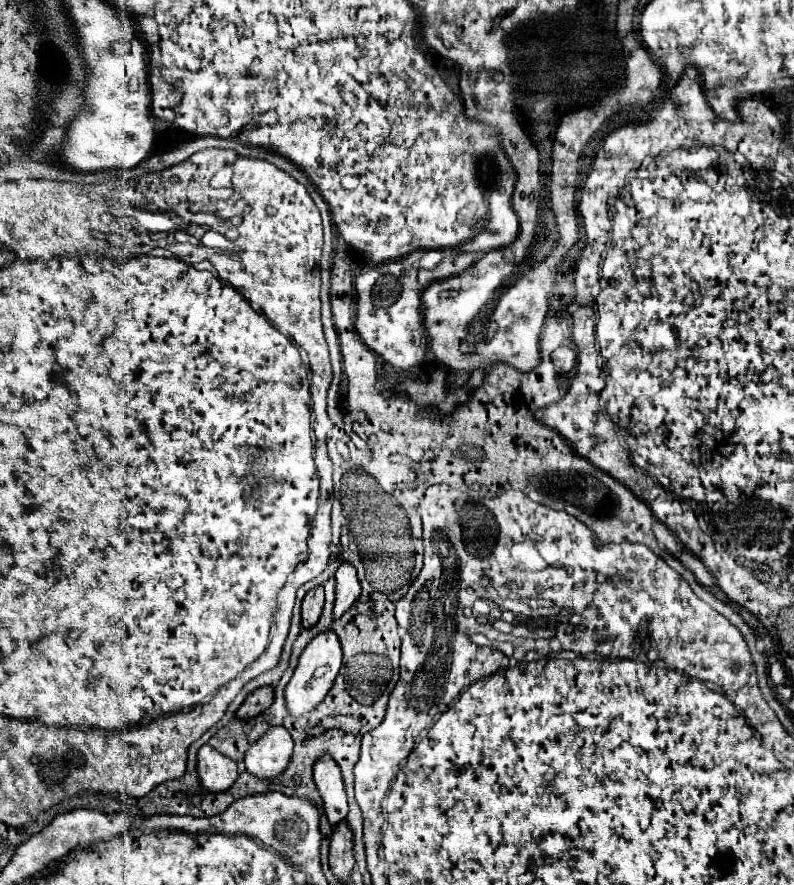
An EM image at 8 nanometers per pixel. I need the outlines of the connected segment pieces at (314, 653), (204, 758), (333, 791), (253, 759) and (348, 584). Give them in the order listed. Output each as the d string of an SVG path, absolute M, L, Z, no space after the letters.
M331 628L315 634L315 638L301 652L295 674L285 688L285 700L287 700L287 708L289 708L291 716L299 718L299 716L307 714L309 710L313 710L313 706L317 706L327 696L327 692L333 686L335 676L341 668L341 658L343 658L341 644L339 644L337 634Z
M209 744L201 746L199 750L197 772L199 772L201 784L211 792L227 790L239 776L237 762L229 756L223 756Z
M323 754L315 762L315 784L323 798L323 810L329 822L335 826L337 822L345 820L347 808L347 792L341 776L339 764L333 760L331 754Z
M271 726L245 754L245 768L259 778L281 774L293 754L293 738L285 726Z
M343 562L337 568L337 600L335 600L335 618L339 618L349 606L353 606L353 602L359 598L361 594L361 586L359 586L359 578L357 578L357 570L353 564Z

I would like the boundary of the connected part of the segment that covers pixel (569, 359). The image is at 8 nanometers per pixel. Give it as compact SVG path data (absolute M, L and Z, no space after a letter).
M567 346L557 348L557 350L553 352L553 364L555 364L555 368L557 368L559 374L569 374L569 372L575 368L575 364L577 364L577 354L575 354L575 350L571 350L571 348L567 348Z

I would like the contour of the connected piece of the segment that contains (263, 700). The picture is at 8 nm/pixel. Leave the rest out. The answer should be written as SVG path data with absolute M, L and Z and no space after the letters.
M263 686L263 688L251 692L245 698L245 702L241 704L241 708L237 710L237 716L239 718L255 718L255 714L261 714L271 706L271 702L273 702L271 696L273 696L273 686Z

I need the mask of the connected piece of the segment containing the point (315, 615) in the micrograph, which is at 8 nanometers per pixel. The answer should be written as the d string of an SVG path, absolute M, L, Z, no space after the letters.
M317 586L305 594L305 598L303 598L303 628L311 628L319 620L323 602L325 602L323 586Z

